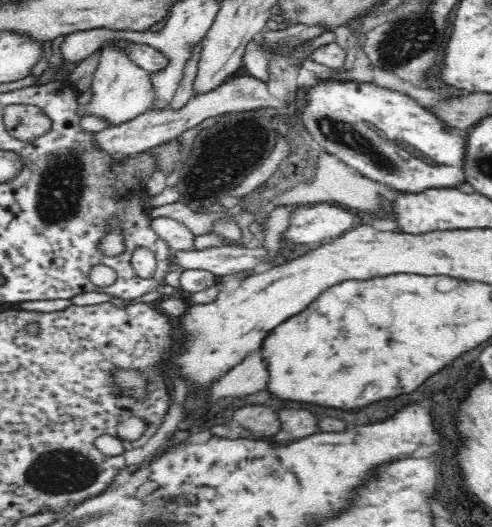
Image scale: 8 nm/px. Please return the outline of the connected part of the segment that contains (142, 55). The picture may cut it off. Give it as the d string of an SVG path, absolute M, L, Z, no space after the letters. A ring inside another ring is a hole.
M108 41L102 46L100 52L104 51L107 47L122 51L130 62L149 73L160 70L168 64L166 55L162 55L160 51L156 51L154 48L138 42L119 41L117 44L115 41Z

